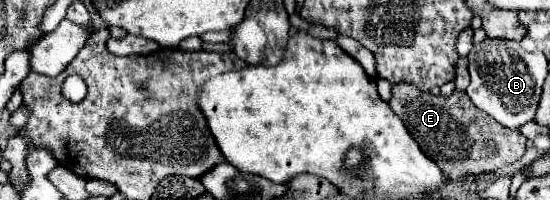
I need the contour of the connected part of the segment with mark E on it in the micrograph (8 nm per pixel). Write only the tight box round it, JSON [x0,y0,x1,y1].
[390,82,526,178]

